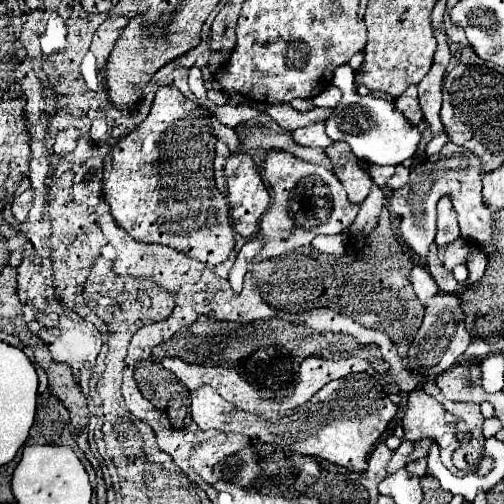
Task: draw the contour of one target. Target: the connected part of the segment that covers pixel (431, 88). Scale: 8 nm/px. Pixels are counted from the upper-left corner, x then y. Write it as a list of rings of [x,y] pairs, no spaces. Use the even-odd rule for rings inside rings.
[[[435,56],[431,70],[417,84],[417,88],[419,88],[419,106],[421,106],[421,110],[425,114],[425,120],[427,120],[433,134],[443,132],[443,124],[439,120],[439,110],[441,110],[441,86],[443,86],[443,76],[445,76],[449,58],[451,56]]]

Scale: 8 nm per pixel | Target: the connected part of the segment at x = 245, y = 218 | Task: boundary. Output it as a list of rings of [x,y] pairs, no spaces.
[[[231,154],[225,164],[229,208],[233,218],[233,228],[251,238],[257,232],[261,214],[267,210],[269,194],[261,182],[253,158],[247,154]]]

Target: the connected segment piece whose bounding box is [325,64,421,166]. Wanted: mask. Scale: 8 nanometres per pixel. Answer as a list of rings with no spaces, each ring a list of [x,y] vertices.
[[[343,64],[335,70],[333,84],[337,88],[341,88],[343,98],[325,122],[327,136],[331,140],[345,140],[357,158],[367,160],[371,164],[393,164],[393,166],[397,166],[403,160],[411,158],[419,146],[419,140],[421,140],[421,132],[417,130],[417,126],[413,126],[393,106],[393,102],[383,100],[383,98],[373,98],[373,96],[359,96],[353,90],[353,78],[355,78],[355,70],[349,64]]]

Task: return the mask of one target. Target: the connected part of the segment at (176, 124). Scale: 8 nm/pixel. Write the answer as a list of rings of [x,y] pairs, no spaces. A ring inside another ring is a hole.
[[[159,86],[147,118],[137,124],[131,134],[119,140],[105,158],[103,196],[111,206],[117,226],[123,228],[133,240],[145,244],[163,244],[203,264],[217,266],[225,262],[233,250],[235,232],[231,228],[227,200],[223,194],[219,194],[213,178],[215,132],[209,118],[211,116],[205,108],[193,104],[175,86]]]

